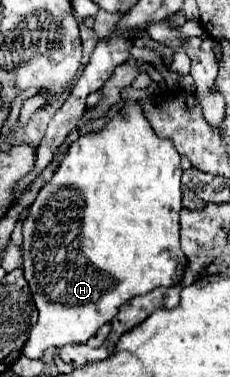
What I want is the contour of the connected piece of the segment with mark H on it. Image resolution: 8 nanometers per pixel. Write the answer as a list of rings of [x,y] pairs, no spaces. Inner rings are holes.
[[[124,102],[122,110],[118,116],[114,116],[100,132],[96,134],[86,134],[80,136],[76,142],[70,144],[62,164],[58,166],[58,170],[54,172],[52,180],[46,182],[42,186],[42,190],[38,192],[32,208],[30,208],[30,216],[24,222],[24,244],[22,244],[22,256],[24,256],[24,276],[30,284],[36,308],[38,308],[38,322],[32,326],[30,338],[22,350],[24,356],[28,358],[42,358],[42,352],[50,346],[58,348],[58,346],[66,346],[66,344],[84,344],[92,334],[98,332],[98,328],[106,322],[110,322],[122,304],[126,304],[128,300],[148,294],[158,286],[174,286],[178,284],[178,252],[180,252],[180,240],[178,240],[178,230],[180,230],[180,210],[182,210],[182,184],[180,184],[180,176],[182,176],[182,168],[180,168],[180,154],[174,150],[174,144],[166,138],[158,138],[154,134],[154,130],[150,128],[150,124],[146,122],[142,108],[138,106],[138,102]]]

